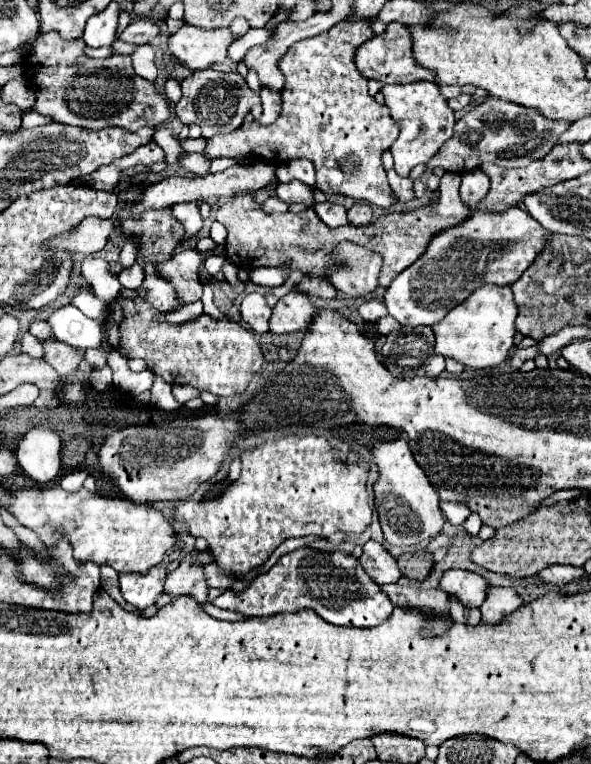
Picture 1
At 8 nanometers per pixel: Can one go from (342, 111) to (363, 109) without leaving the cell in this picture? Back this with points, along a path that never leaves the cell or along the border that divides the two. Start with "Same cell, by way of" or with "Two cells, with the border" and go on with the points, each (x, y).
Same cell, by way of (353, 113)

